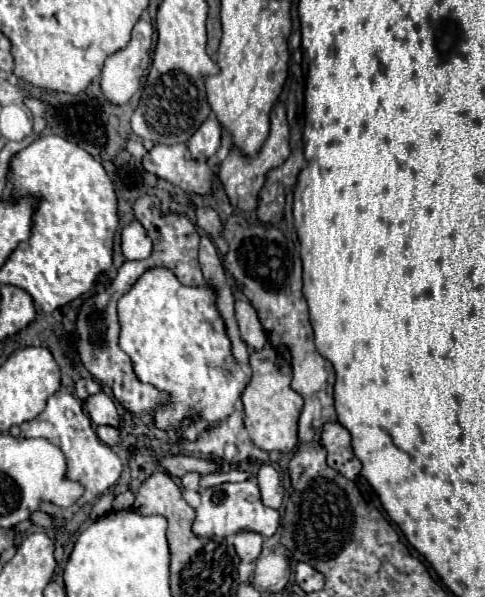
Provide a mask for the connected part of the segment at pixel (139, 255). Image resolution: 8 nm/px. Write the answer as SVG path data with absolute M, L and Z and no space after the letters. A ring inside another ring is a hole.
M129 222L121 232L121 248L127 260L143 260L151 254L151 238L141 222Z

